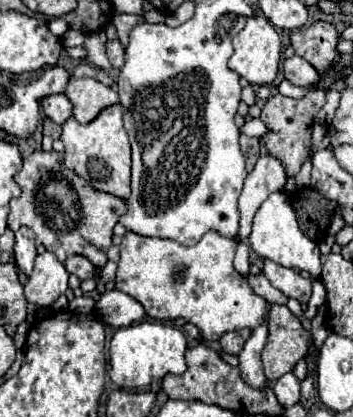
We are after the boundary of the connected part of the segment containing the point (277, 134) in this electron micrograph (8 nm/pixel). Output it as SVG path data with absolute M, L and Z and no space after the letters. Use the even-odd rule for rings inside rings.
M313 88L303 98L287 98L281 94L271 96L263 110L261 120L267 126L267 134L261 138L265 142L265 148L271 156L279 158L283 162L283 168L287 170L287 178L295 176L303 162L311 156L311 132L313 132L313 118L325 104L325 90Z

